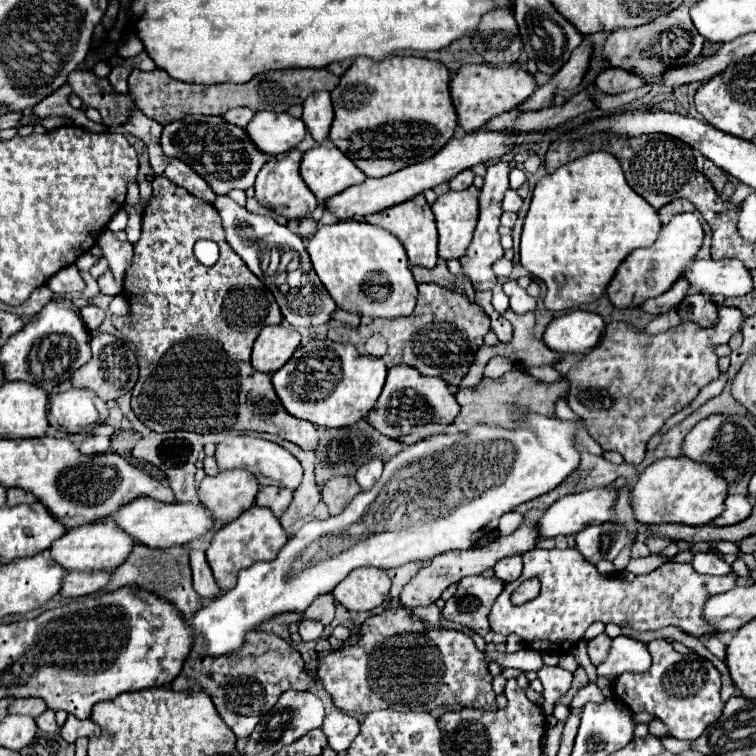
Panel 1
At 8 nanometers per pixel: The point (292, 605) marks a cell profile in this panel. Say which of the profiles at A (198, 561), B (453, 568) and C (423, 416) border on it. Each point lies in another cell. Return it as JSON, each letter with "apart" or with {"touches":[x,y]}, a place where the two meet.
{"A":{"touches":[213,598]},"B":{"touches":[451,550]},"C":{"touches":[426,437]}}

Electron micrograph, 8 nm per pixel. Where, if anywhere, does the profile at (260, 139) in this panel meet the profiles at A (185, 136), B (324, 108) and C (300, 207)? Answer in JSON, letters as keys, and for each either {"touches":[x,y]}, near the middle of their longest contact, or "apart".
{"A":{"touches":[254,145]},"B":{"touches":[305,126]},"C":{"touches":[283,151]}}

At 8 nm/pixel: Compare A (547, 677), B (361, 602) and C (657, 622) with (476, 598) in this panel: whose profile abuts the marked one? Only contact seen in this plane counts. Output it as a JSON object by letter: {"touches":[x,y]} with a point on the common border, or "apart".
{"A":"apart","B":"apart","C":{"touches":[492,605]}}

